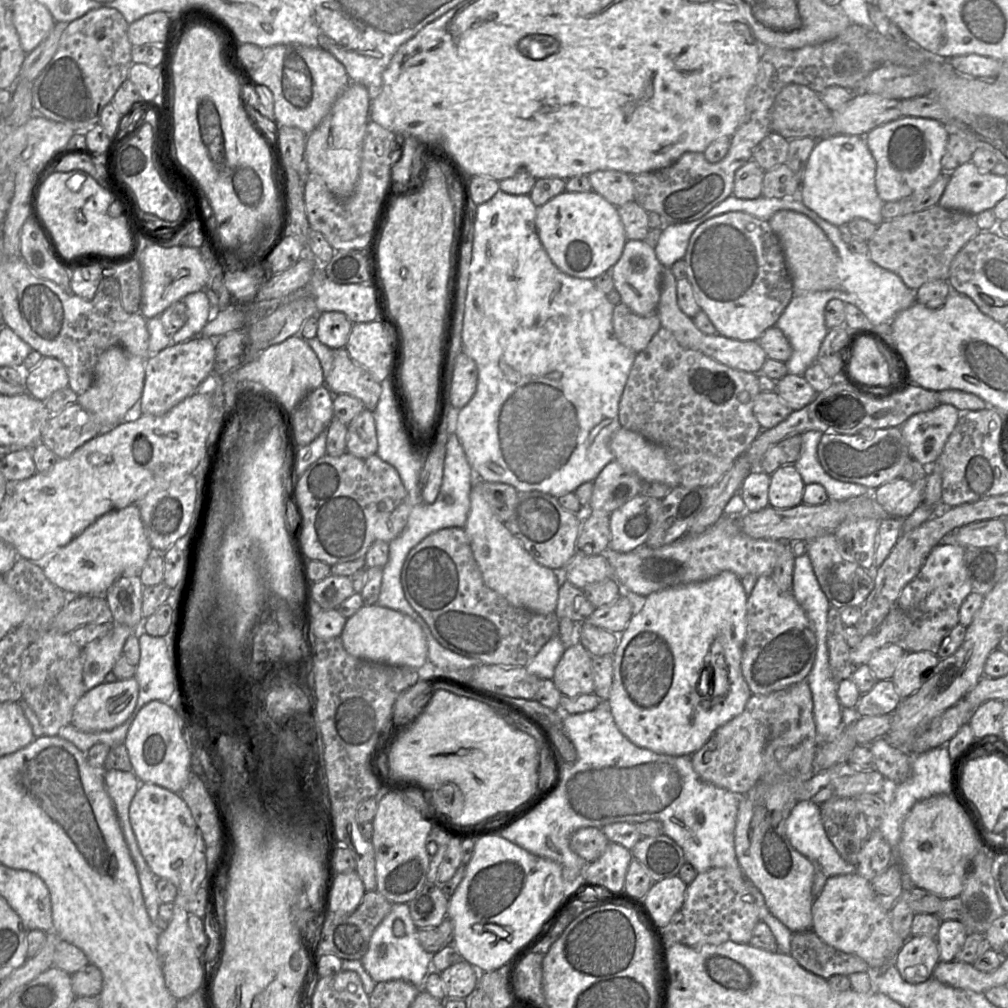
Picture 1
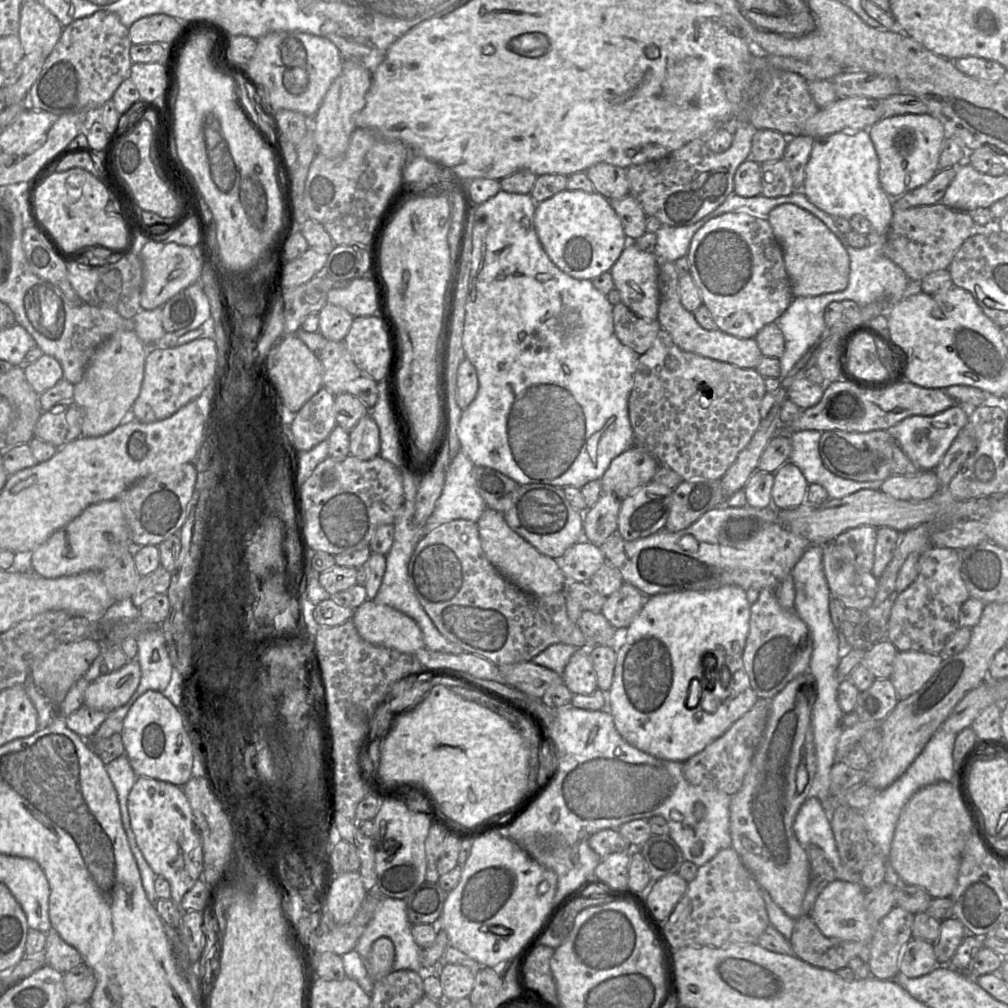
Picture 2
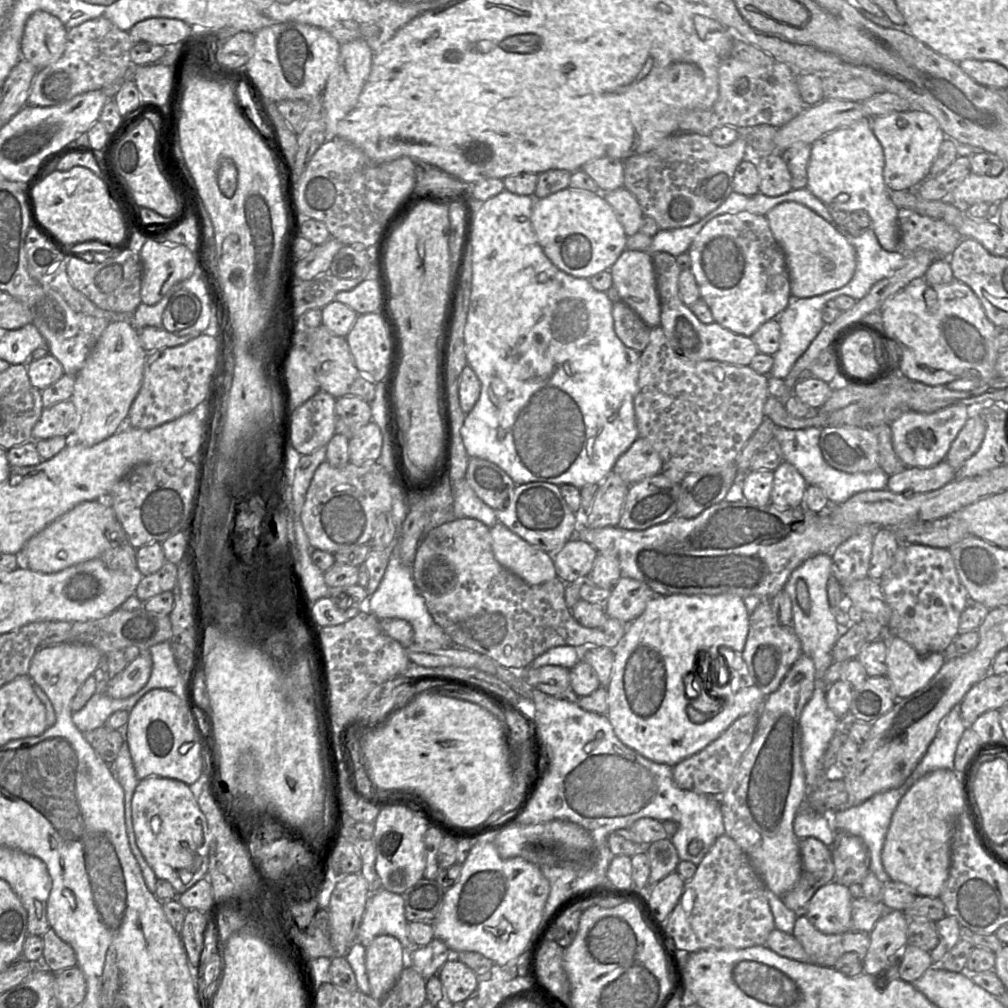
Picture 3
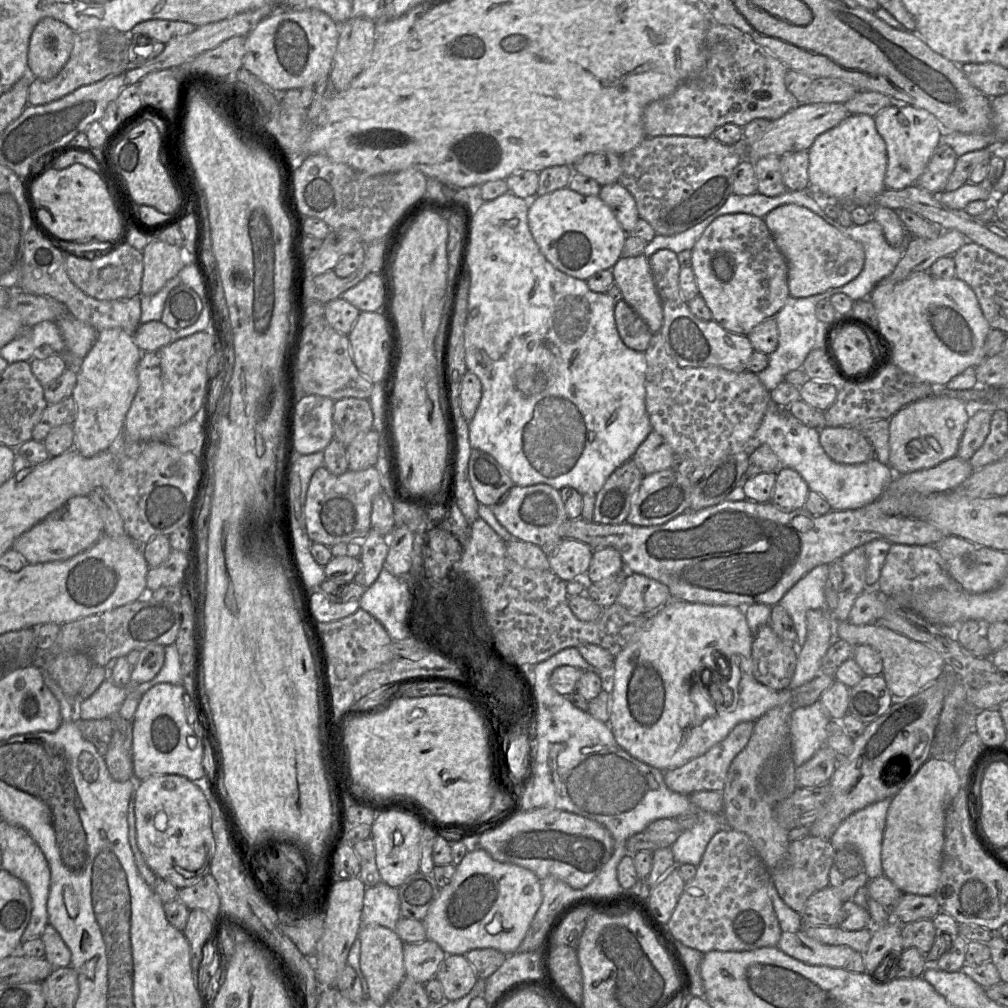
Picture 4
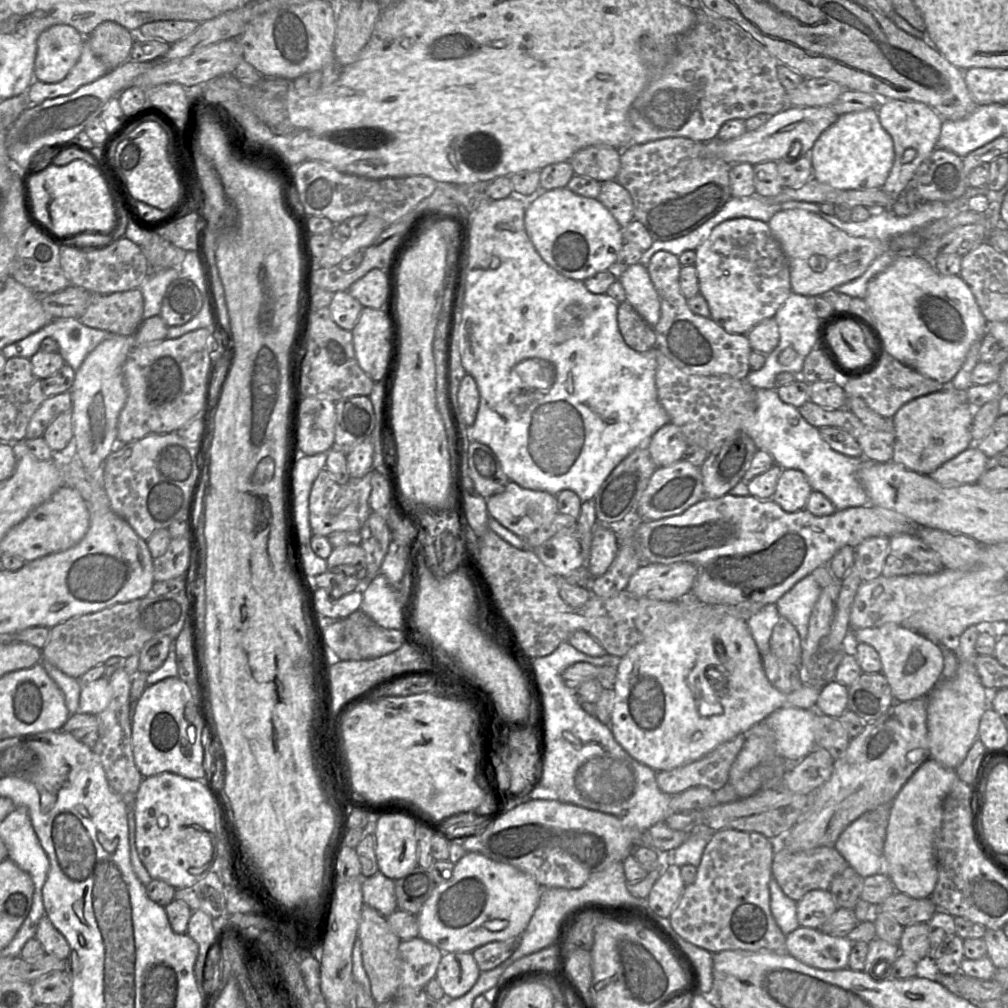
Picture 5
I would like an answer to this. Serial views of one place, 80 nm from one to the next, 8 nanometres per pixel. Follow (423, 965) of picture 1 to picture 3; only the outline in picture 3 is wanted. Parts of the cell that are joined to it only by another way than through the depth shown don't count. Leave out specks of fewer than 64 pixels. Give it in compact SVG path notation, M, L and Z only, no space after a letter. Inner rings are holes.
M381 888L379 891L375 893L371 893L370 896L368 897L365 911L362 916L362 920L356 935L356 941L360 942L362 945L366 947L376 936L381 934L388 934L397 938L407 953L413 947L419 947L413 946L411 939L408 937L408 921L405 917L404 900L402 895L390 892L384 888Z

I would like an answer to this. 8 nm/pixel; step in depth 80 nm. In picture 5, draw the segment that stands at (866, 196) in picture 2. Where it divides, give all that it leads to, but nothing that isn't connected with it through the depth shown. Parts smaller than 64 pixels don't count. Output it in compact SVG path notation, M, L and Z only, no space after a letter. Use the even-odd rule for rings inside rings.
M876 108L838 116L815 141L809 158L812 178L840 190L881 189L894 161L893 140L882 127Z

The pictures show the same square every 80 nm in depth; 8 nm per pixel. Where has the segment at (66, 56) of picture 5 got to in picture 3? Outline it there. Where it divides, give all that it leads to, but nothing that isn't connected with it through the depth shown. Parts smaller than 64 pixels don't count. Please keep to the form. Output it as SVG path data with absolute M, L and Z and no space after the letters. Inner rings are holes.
M38 10L26 21L21 58L37 69L56 62L64 53L68 29L54 15Z

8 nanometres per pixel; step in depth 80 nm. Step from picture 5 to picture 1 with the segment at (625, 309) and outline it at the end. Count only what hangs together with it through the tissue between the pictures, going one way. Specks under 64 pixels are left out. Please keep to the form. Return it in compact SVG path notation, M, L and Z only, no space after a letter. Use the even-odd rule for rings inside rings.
M621 302L613 310L613 328L621 344L639 353L648 346L661 323L657 313L639 316Z

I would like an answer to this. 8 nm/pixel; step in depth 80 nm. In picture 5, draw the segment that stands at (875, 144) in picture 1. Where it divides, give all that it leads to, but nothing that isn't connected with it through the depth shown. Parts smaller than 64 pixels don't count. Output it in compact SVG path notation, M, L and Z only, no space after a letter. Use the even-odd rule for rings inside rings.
M882 100L878 109L878 117L882 127L893 140L894 161L882 189L892 187L914 186L914 177L921 163L926 160L937 147L943 119L928 105L908 100Z

